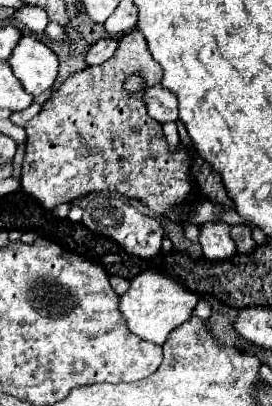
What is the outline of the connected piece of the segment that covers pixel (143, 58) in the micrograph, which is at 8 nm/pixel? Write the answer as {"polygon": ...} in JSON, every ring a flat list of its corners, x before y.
{"polygon":[[139,32,125,35,119,40,118,48,114,56,101,66,91,66,81,72,75,72,73,76,63,82,63,86,51,96,41,112,25,124,25,158,21,168,21,188,35,196,47,210,53,210,55,206,63,202,77,200,91,192,119,192,127,198,143,200,155,214,163,214,167,208,173,206,193,206,195,204,195,182,189,174,191,160,189,152,179,146,177,152,169,152,161,124,153,118,149,118,143,96,137,92,125,90,125,80,131,74,141,74,145,78,145,86,155,86,161,82,163,70,153,60,151,52,147,50,147,42]]}

